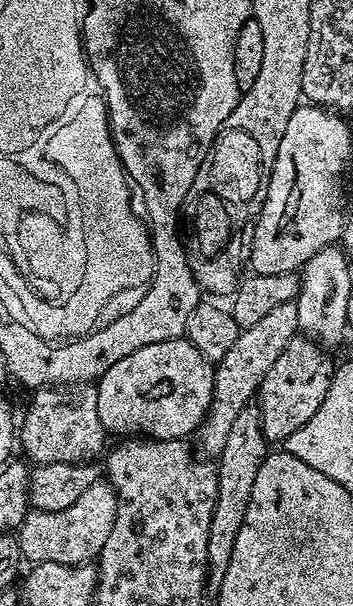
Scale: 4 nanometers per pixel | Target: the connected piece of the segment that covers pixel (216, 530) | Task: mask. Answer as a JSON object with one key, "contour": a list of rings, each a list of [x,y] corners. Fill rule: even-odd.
{"contour":[[[248,405],[236,413],[236,421],[232,421],[232,430],[228,433],[228,441],[224,441],[224,449],[216,457],[218,468],[218,489],[216,491],[216,509],[212,513],[212,525],[207,530],[208,537],[208,579],[217,585],[222,581],[222,572],[232,561],[232,549],[236,549],[236,533],[240,533],[240,525],[244,525],[244,513],[248,513],[248,501],[252,497],[252,485],[256,482],[256,473],[260,473],[260,465],[268,454],[268,444],[257,406]]]}

